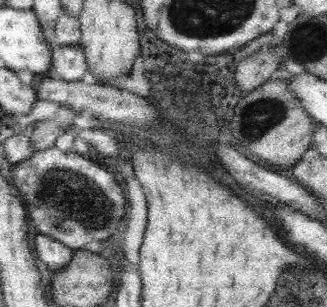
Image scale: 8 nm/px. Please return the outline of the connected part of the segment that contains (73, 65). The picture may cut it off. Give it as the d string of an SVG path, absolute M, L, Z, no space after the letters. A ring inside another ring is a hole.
M79 45L53 48L50 67L59 75L60 80L66 82L80 80L87 71L85 57Z

